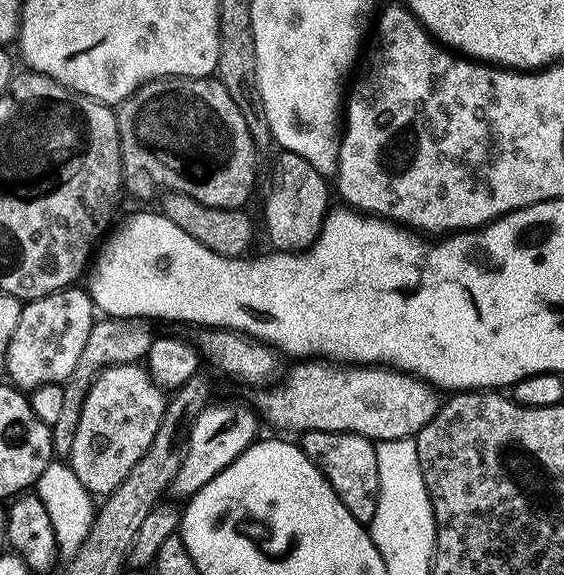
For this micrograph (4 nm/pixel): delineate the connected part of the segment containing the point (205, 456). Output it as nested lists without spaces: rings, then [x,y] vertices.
[[[213,402],[194,418],[187,431],[187,439],[183,444],[182,464],[173,477],[171,492],[182,498],[193,496],[203,485],[211,482],[215,474],[231,466],[231,462],[235,462],[235,458],[239,458],[243,450],[247,450],[255,443],[259,436],[257,433],[259,416],[252,407],[249,408],[244,408],[241,404]]]

